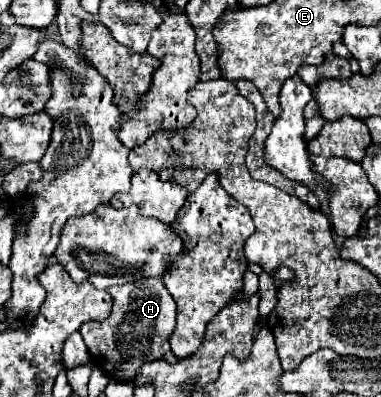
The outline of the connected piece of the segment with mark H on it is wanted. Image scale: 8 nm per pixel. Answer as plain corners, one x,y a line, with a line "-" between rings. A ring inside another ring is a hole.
144,279
110,287
114,307
108,319
88,321
80,327
84,343
94,363
116,381
132,381
140,365
162,359
170,349
168,339
176,327
176,303
160,279

